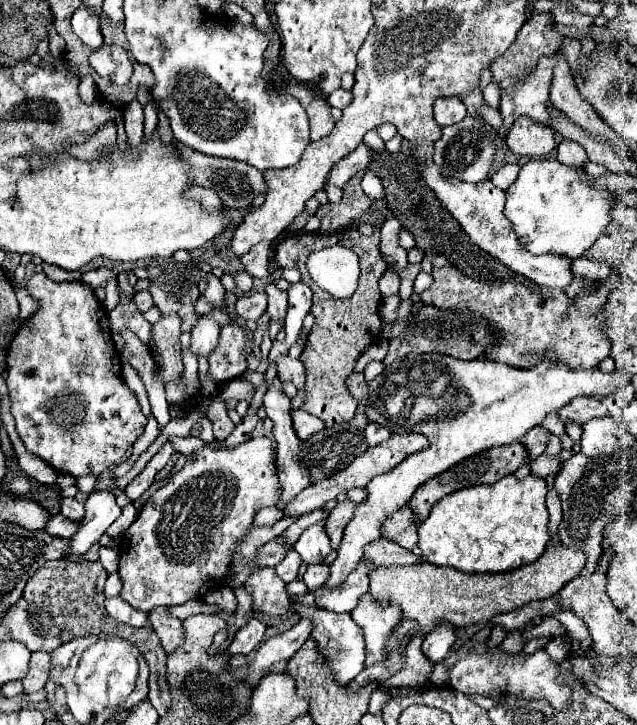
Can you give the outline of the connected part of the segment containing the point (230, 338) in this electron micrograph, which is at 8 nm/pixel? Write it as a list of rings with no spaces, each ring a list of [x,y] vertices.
[[[225,325],[221,329],[219,345],[215,347],[213,355],[209,355],[209,377],[221,385],[233,377],[243,375],[245,363],[245,333],[237,325]]]

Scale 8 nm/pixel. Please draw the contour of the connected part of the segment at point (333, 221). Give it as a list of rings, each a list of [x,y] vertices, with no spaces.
[[[363,171],[355,173],[349,179],[349,183],[345,183],[343,199],[339,203],[325,203],[317,209],[315,215],[321,221],[321,227],[319,227],[321,233],[331,235],[347,229],[371,207],[371,199],[361,189],[361,177],[363,177]]]

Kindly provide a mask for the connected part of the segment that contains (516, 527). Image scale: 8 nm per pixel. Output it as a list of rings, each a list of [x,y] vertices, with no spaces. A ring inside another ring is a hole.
[[[507,475],[499,479],[495,485],[477,485],[449,493],[445,495],[445,499],[441,499],[441,503],[437,503],[437,507],[433,507],[427,521],[421,523],[419,549],[425,561],[435,565],[449,565],[465,573],[503,573],[533,563],[543,555],[547,541],[551,539],[547,531],[549,513],[545,497],[547,497],[545,479],[533,475],[527,475],[521,481],[515,479],[513,475]]]

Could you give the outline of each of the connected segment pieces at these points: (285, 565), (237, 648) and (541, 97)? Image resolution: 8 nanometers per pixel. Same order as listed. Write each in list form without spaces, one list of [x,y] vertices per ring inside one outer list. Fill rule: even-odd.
[[[289,551],[287,557],[285,557],[285,559],[283,559],[275,569],[277,569],[277,575],[279,575],[285,583],[289,583],[289,581],[293,581],[293,579],[297,577],[299,565],[301,565],[299,555],[297,555],[295,551]]]
[[[251,617],[249,623],[243,625],[243,627],[237,631],[233,643],[229,645],[229,653],[231,653],[231,655],[237,655],[237,653],[249,655],[253,649],[257,649],[257,647],[261,645],[261,641],[263,641],[263,637],[265,637],[265,631],[267,631],[267,625]]]
[[[557,53],[549,57],[541,57],[537,69],[531,73],[529,79],[509,87],[501,95],[499,111],[503,115],[503,131],[507,131],[513,125],[513,121],[521,115],[531,117],[539,125],[551,123],[549,89],[553,81],[555,63],[557,63]]]

